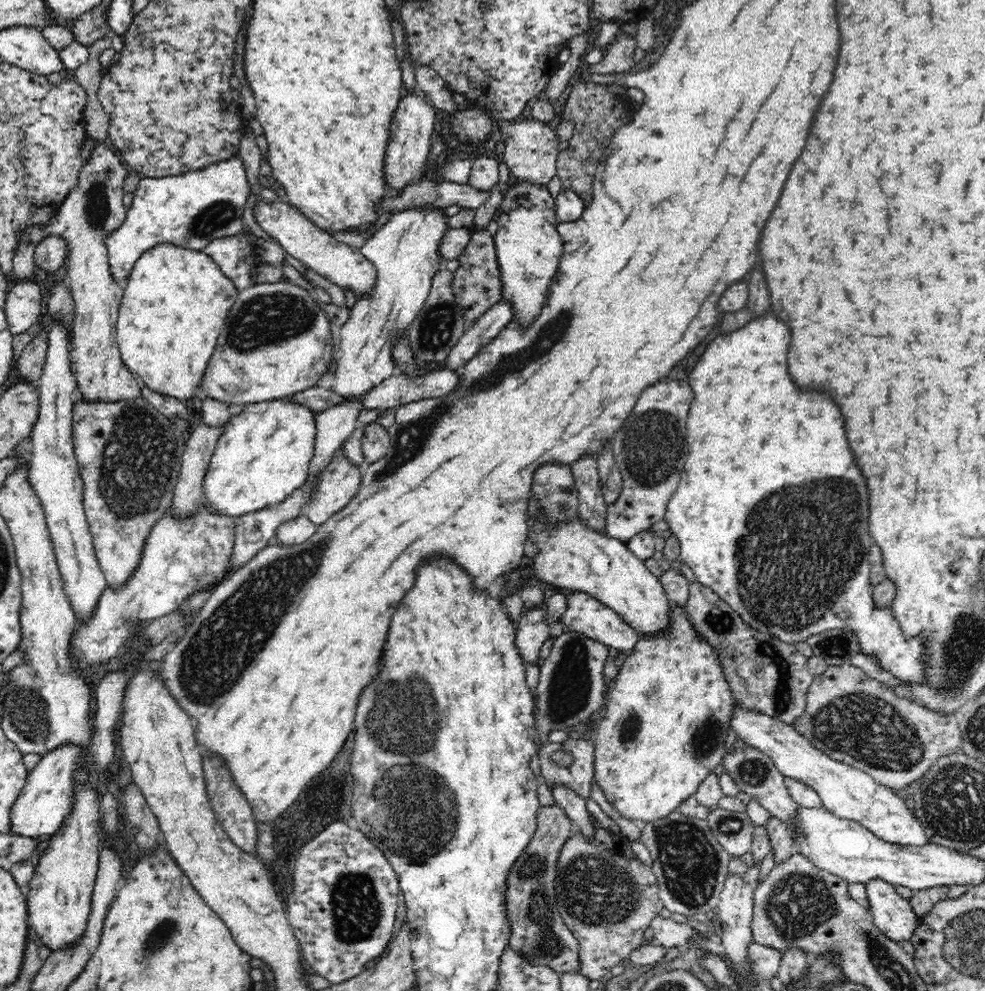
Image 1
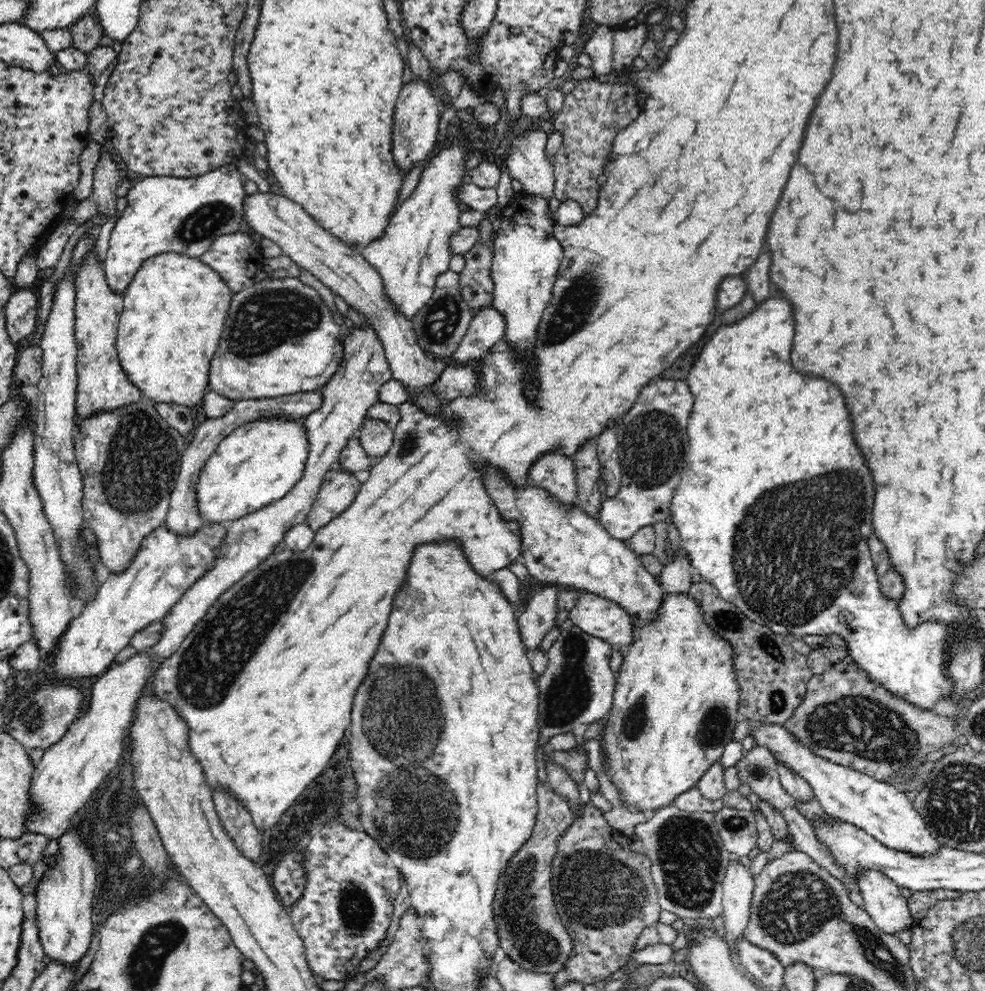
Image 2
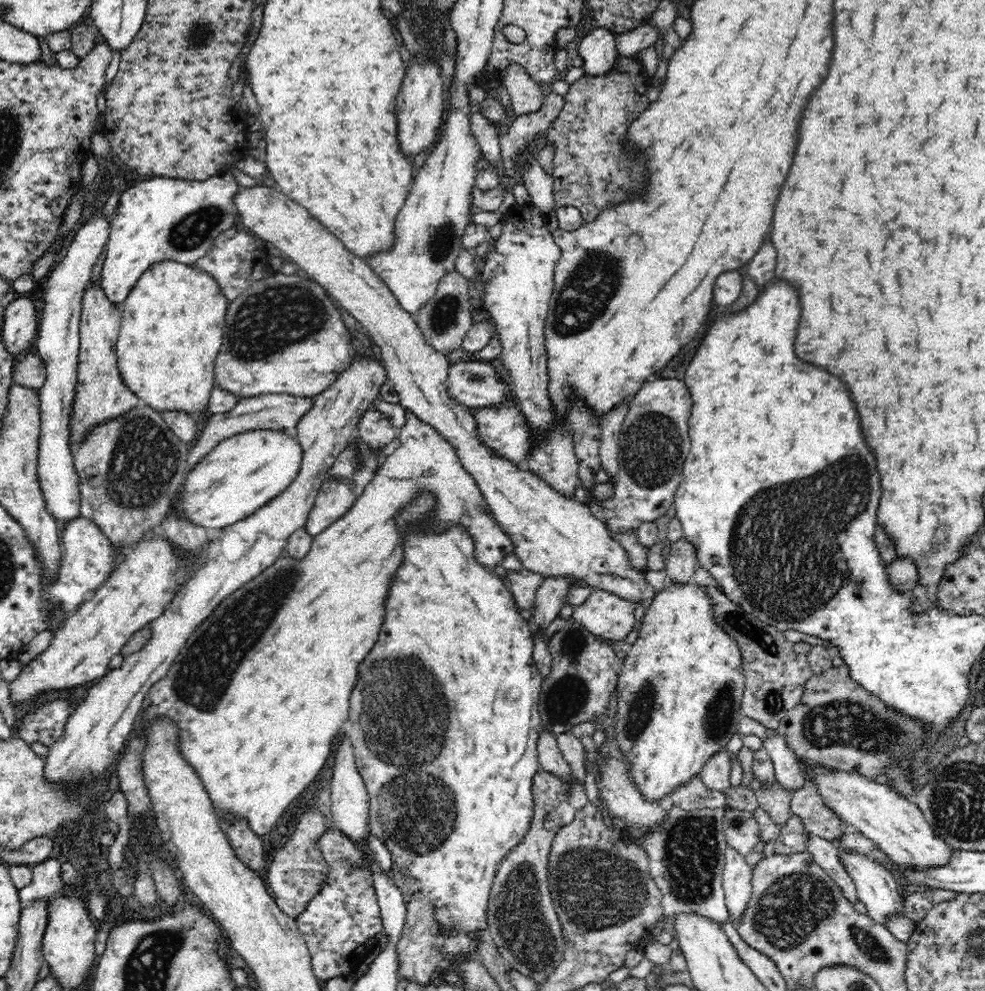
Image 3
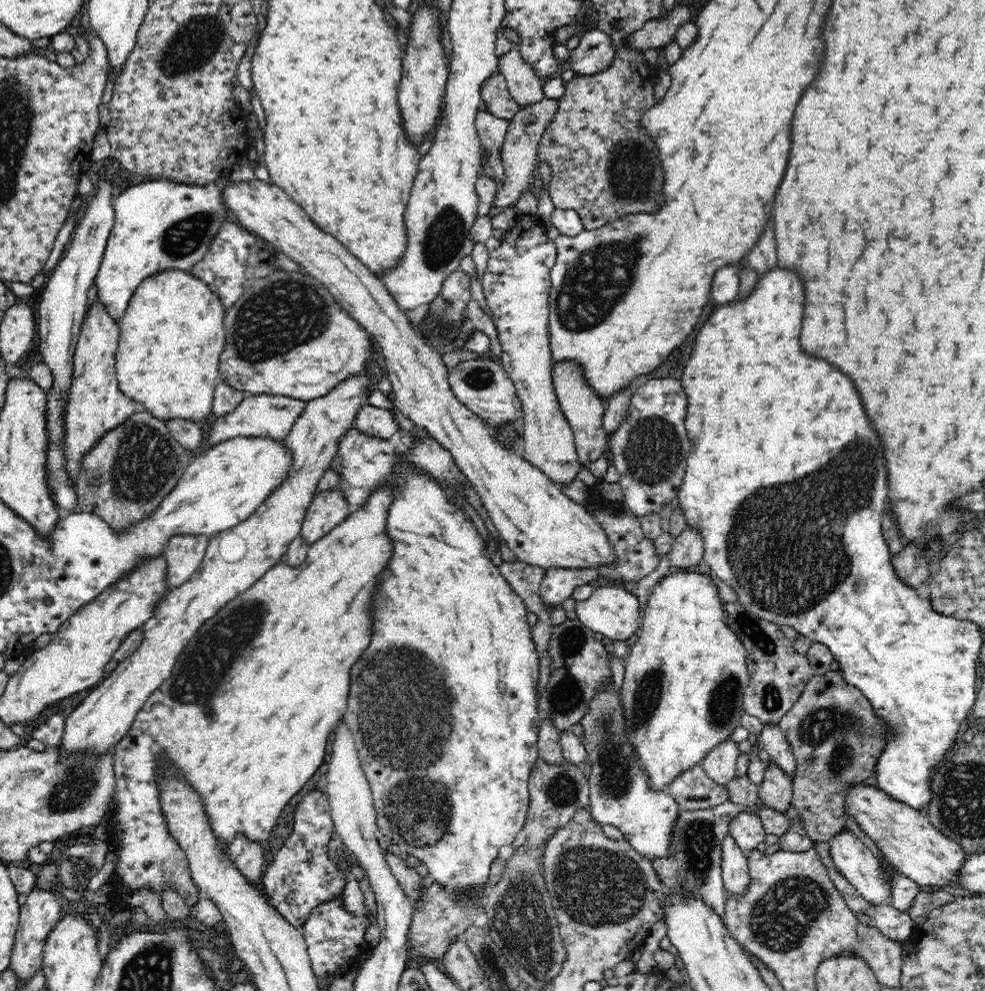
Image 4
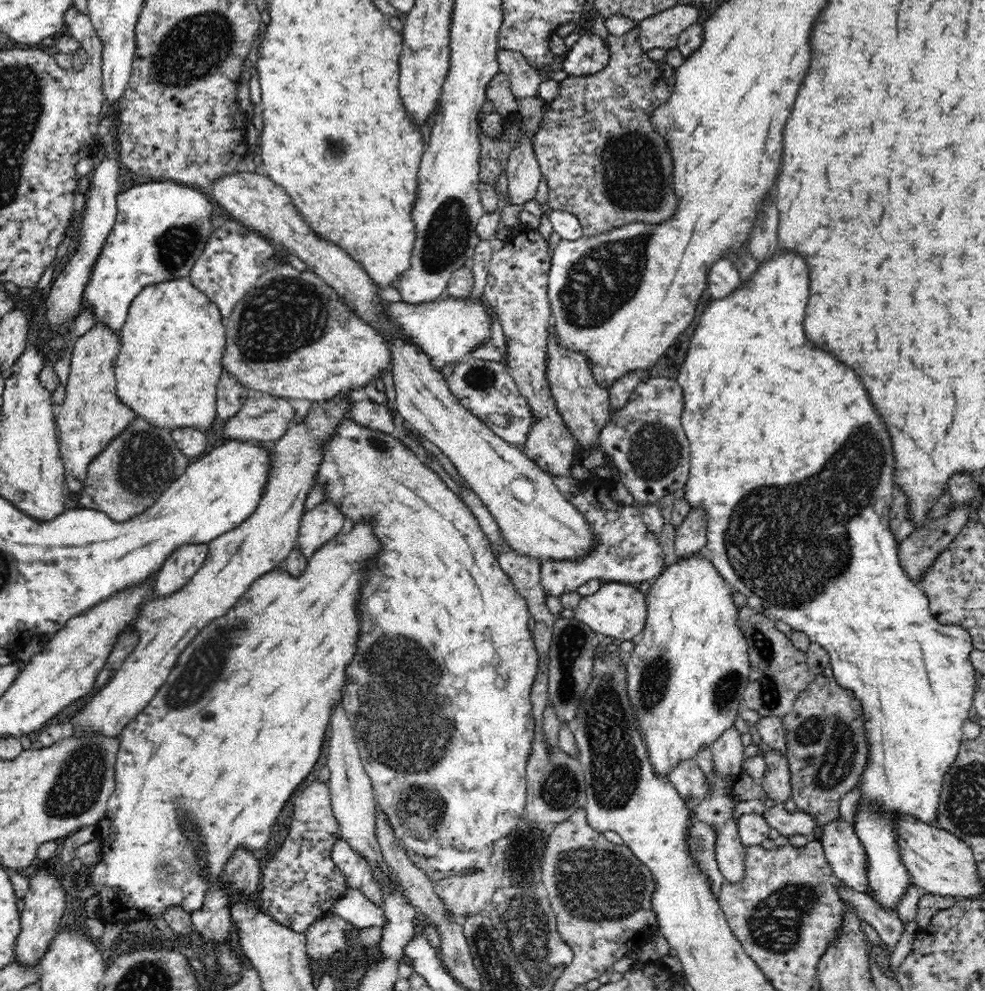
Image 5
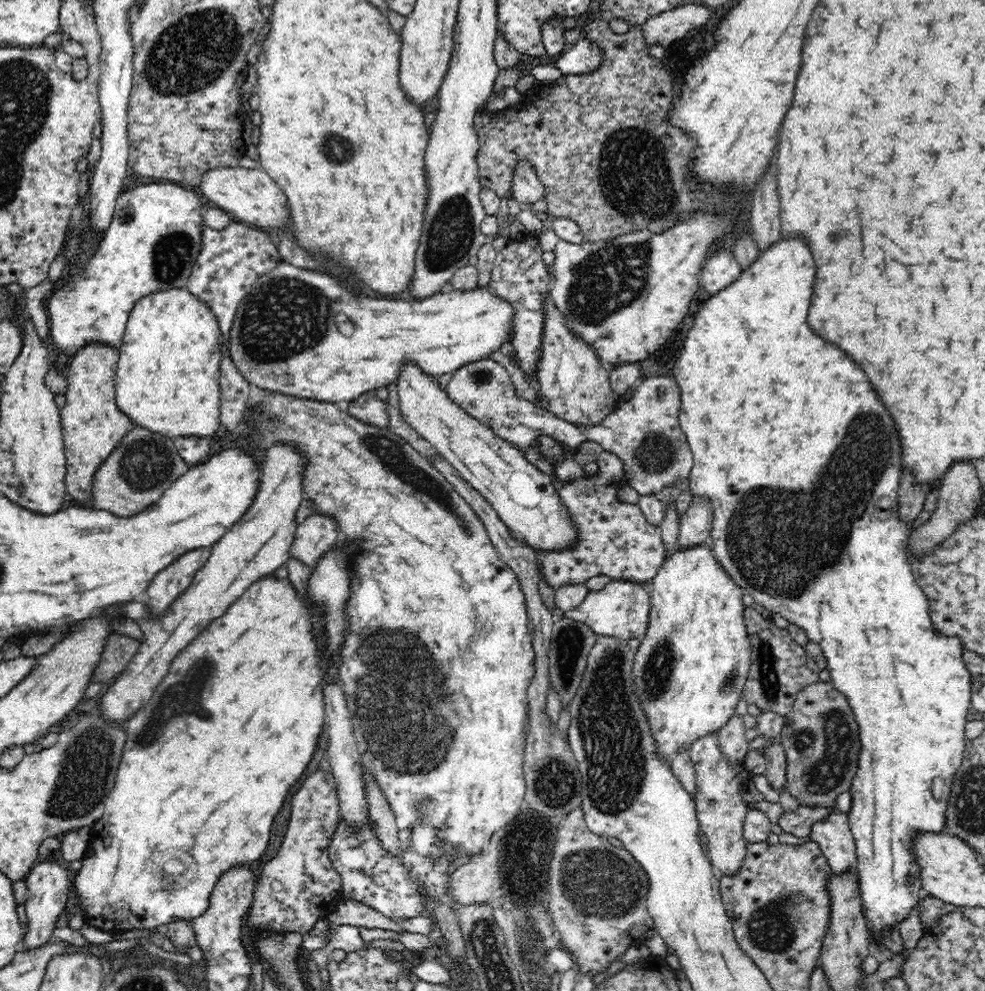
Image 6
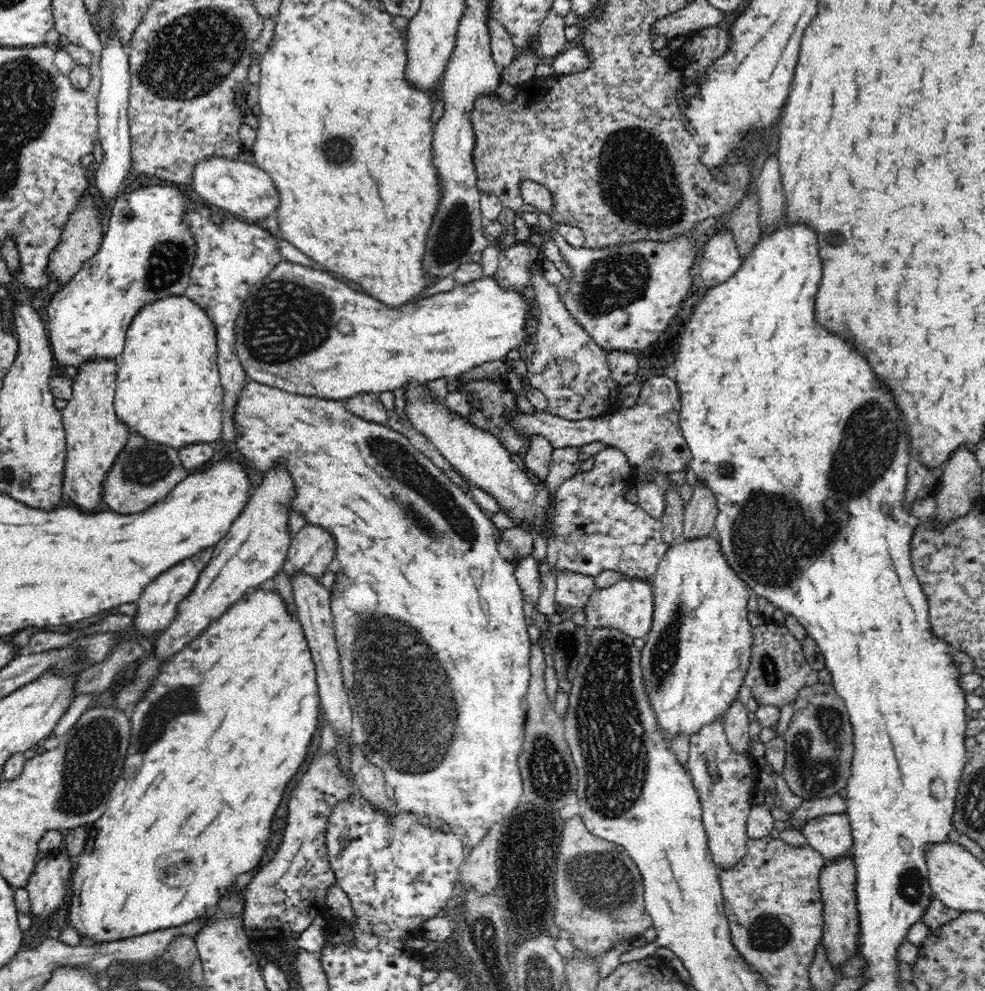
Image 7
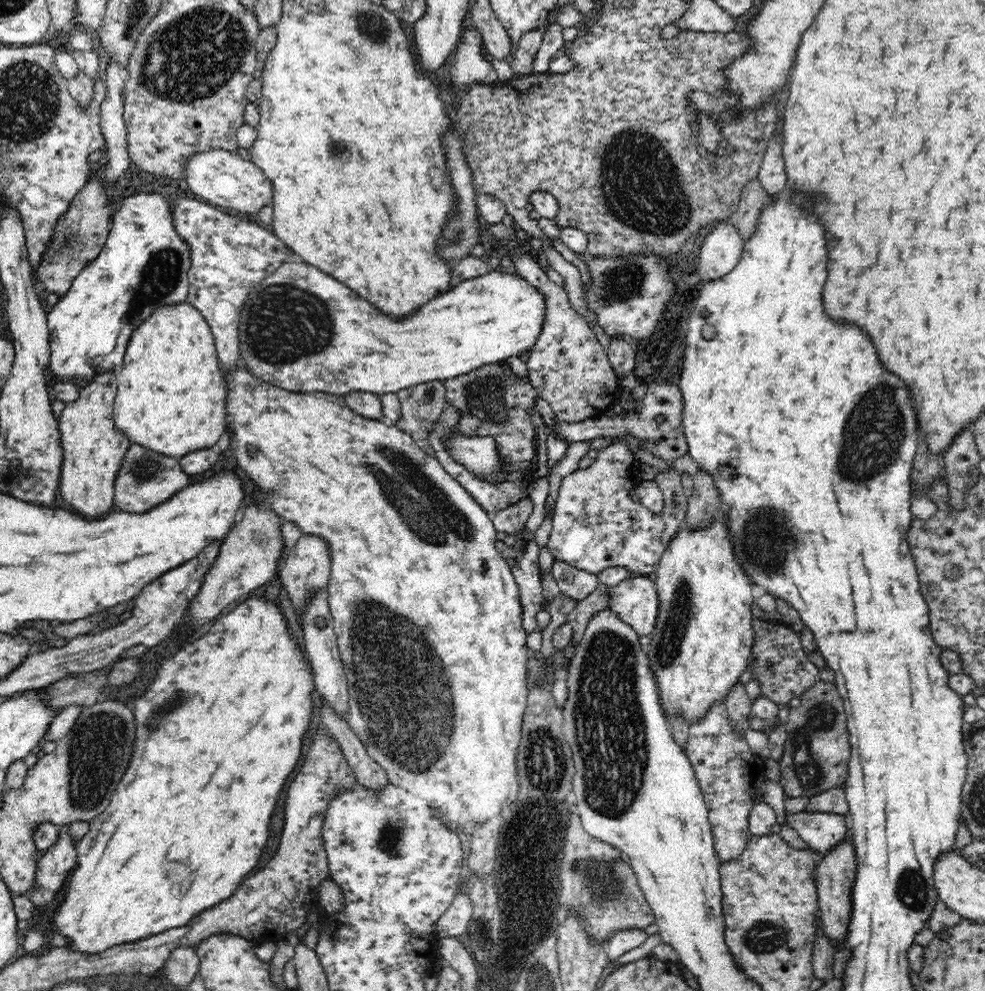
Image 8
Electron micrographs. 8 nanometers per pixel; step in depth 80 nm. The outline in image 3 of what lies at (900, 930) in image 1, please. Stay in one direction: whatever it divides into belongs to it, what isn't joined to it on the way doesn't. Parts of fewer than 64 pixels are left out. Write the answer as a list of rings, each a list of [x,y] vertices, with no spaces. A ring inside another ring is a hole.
[[[842,847],[837,848],[837,855],[840,856],[839,859],[844,865],[846,872],[854,881],[858,899],[864,902],[867,914],[872,920],[885,926],[885,922],[890,915],[904,913],[904,898],[902,898],[899,888],[897,888],[898,884],[892,877],[892,873],[884,865],[880,865],[878,861],[874,861],[870,857],[864,857],[864,855],[856,851],[850,853],[850,851],[842,849]]]

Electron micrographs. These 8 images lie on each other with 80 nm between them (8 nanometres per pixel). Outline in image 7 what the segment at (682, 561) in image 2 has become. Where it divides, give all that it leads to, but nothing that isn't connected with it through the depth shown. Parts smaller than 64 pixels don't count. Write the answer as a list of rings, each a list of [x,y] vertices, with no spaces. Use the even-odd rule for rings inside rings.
[[[696,481],[693,495],[684,510],[682,539],[702,538],[712,534],[718,509],[716,495],[706,483]]]

